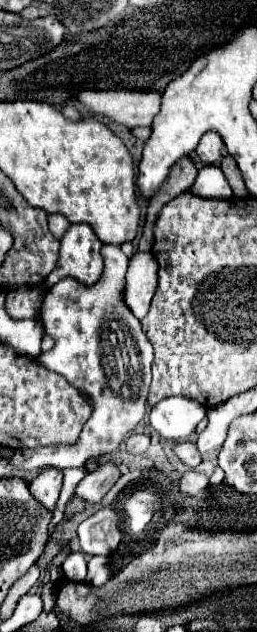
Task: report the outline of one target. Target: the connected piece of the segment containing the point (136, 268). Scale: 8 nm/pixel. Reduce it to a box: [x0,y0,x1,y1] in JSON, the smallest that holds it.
[124,253,158,319]

